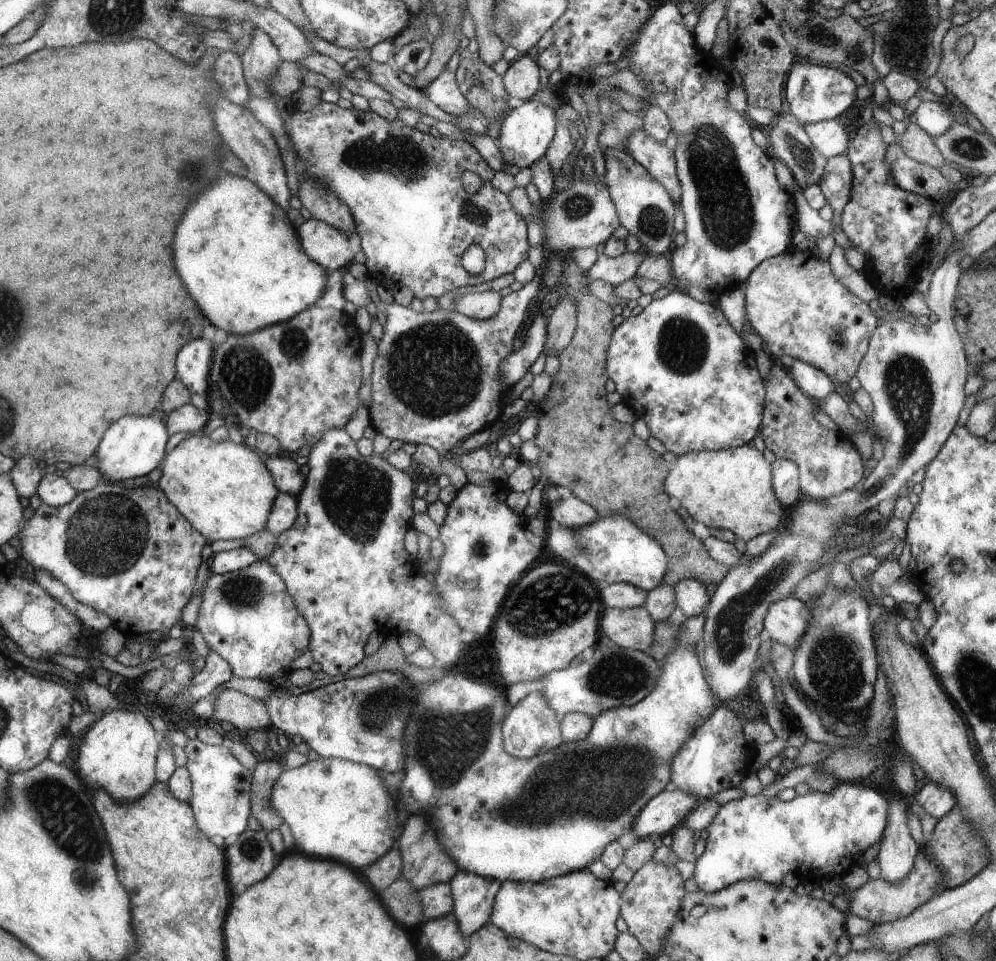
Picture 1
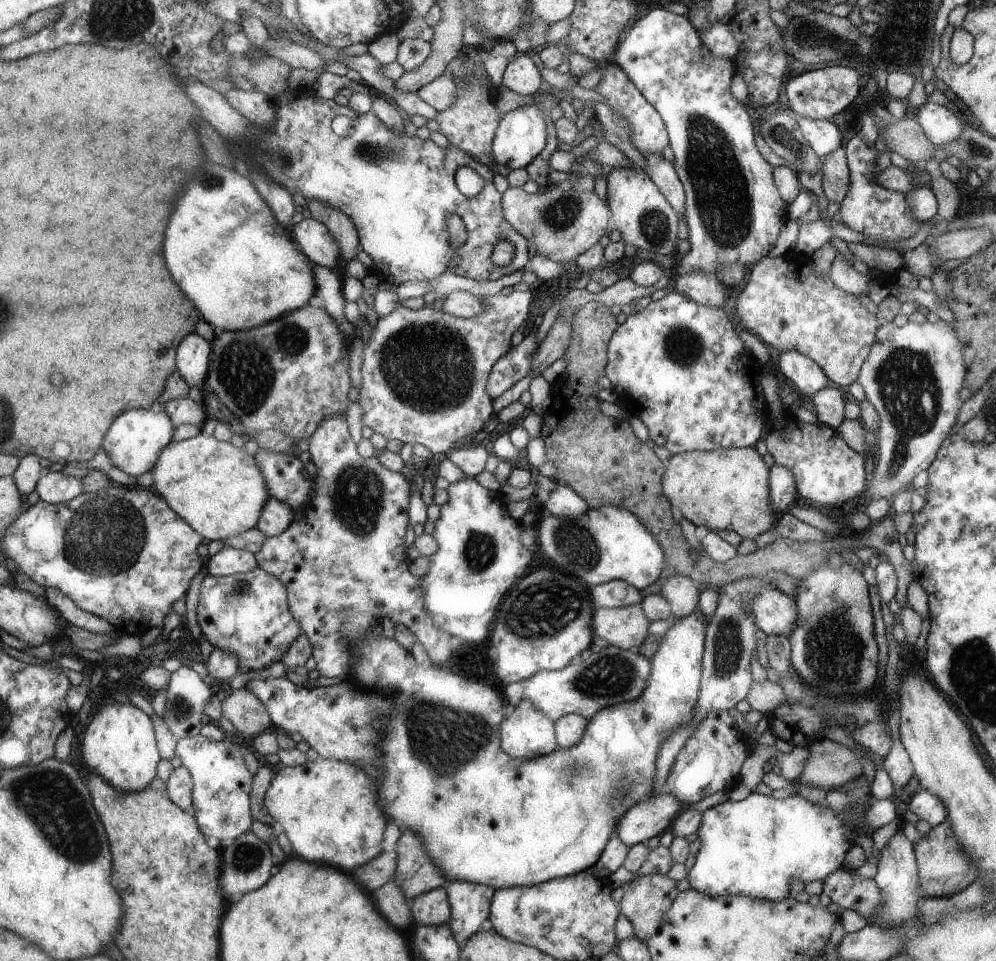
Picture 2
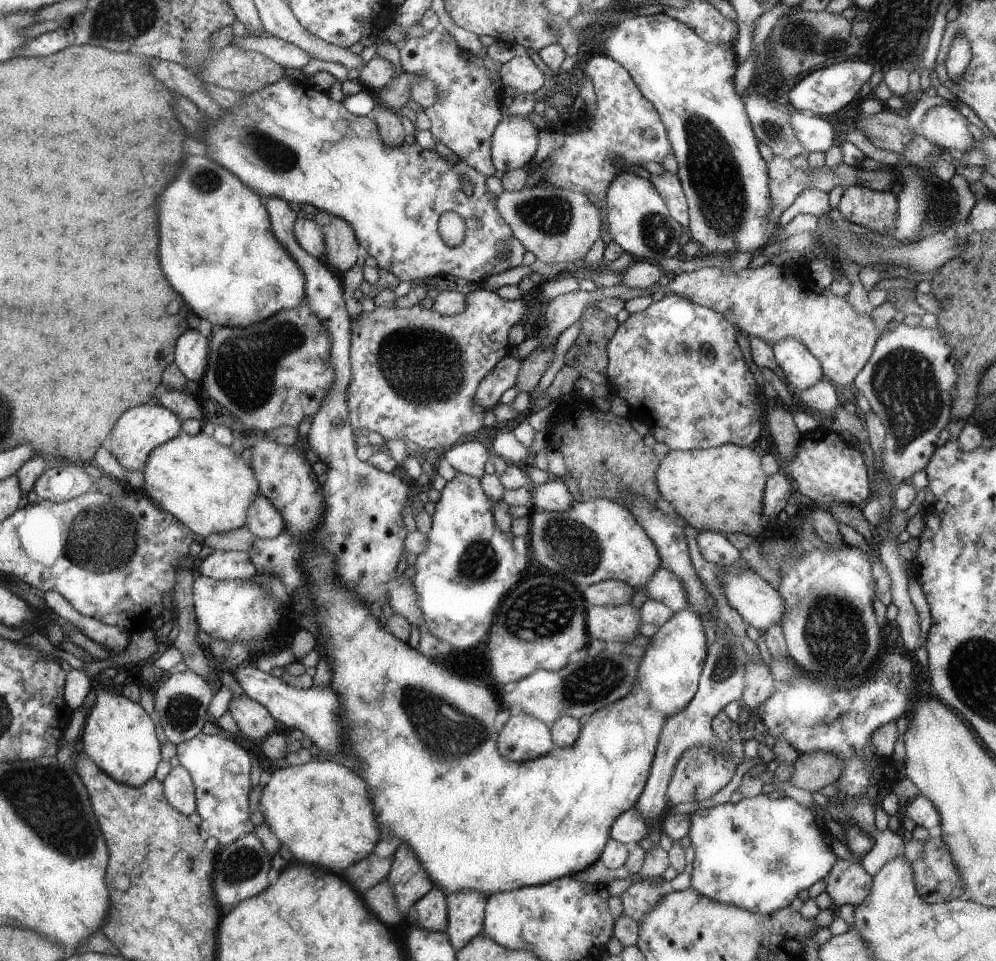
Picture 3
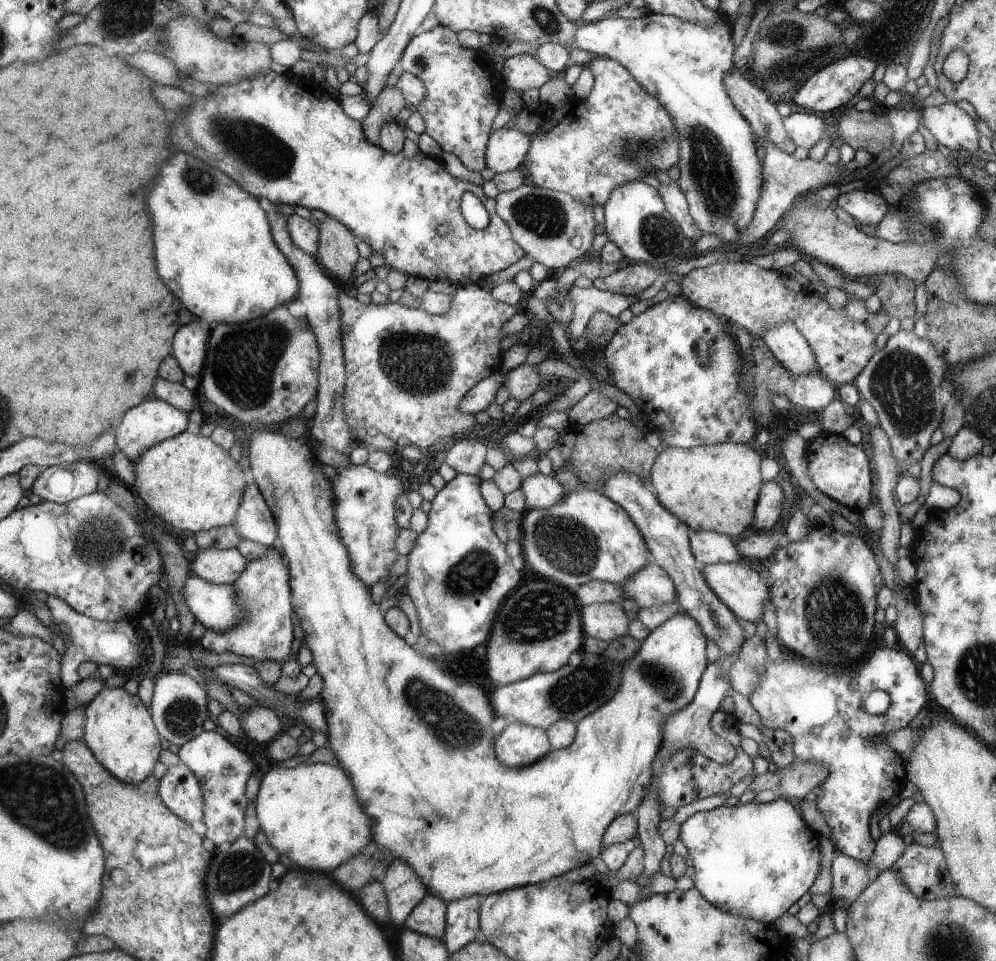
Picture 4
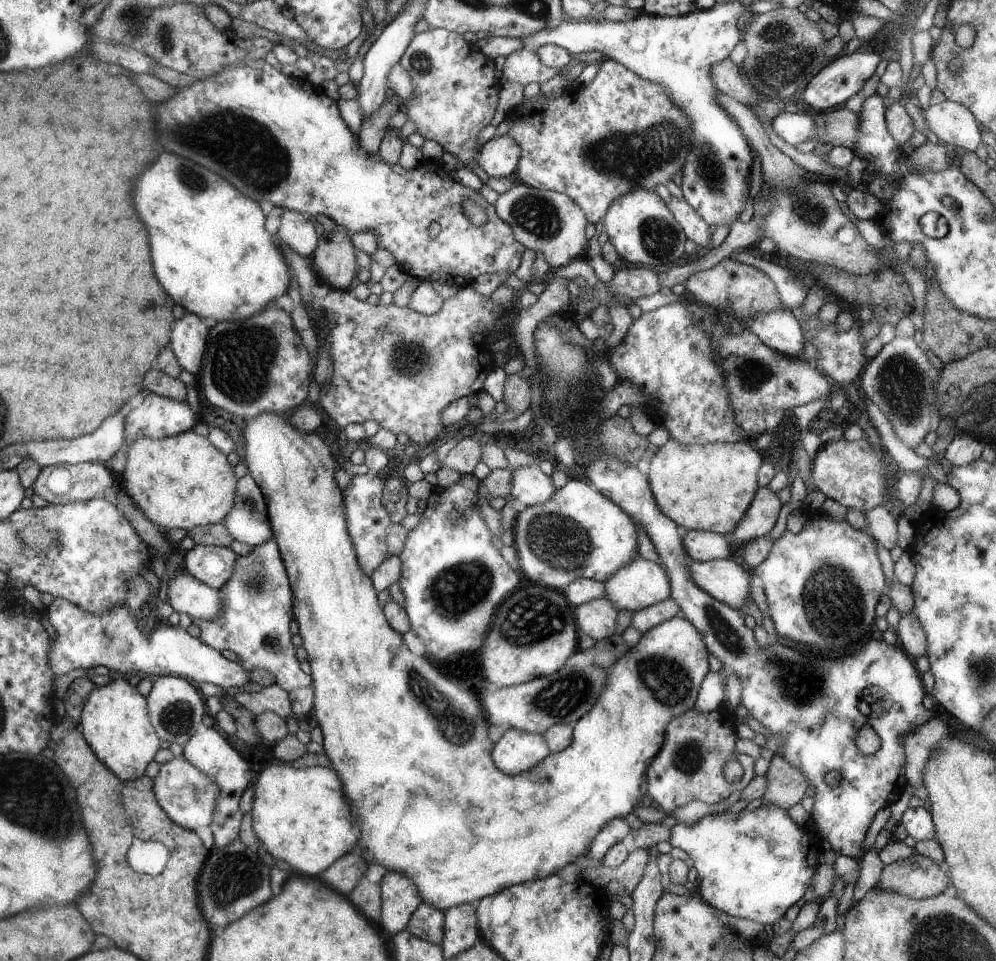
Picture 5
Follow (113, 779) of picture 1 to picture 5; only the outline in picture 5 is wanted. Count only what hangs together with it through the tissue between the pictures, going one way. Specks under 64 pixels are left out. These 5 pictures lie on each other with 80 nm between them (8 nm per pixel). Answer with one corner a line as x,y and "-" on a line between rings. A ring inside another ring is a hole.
115,675
111,679
108,685
96,686
90,693
78,727
91,749
118,778
133,781
146,775
148,766
160,750
161,738
152,728
150,710
146,710
146,698
126,680
116,680

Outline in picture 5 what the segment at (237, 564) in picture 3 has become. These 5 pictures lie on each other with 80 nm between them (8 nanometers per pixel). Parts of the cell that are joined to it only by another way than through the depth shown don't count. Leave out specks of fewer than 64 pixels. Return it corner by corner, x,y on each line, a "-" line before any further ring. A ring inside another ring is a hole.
196,545
186,552
181,569
200,582
220,589
230,581
239,558
239,554
230,547

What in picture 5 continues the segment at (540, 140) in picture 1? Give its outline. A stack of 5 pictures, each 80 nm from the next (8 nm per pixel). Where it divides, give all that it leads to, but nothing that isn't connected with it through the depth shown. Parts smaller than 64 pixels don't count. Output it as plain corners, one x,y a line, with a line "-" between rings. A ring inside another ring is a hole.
507,133
484,143
477,163
490,177
510,177
515,174
520,157
520,145

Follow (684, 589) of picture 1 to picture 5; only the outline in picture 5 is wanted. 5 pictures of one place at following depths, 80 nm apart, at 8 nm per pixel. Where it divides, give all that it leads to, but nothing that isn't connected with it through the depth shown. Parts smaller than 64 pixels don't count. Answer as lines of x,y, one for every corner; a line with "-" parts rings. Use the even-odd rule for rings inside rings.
638,555
632,562
619,568
604,584
605,598
613,602
618,611
622,609
630,612
639,611
671,597
671,581
667,572
658,563

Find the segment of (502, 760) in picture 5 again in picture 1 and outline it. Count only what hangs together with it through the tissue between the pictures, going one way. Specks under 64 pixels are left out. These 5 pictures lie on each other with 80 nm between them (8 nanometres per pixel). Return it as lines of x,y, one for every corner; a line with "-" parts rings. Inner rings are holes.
539,687
534,688
526,698
517,702
510,714
504,718
503,740
507,753
519,759
529,759
560,747
564,744
561,722
562,719
551,707
543,690

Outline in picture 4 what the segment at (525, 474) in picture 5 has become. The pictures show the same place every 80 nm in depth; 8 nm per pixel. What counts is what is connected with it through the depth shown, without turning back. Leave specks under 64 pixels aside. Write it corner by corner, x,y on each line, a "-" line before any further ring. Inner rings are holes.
540,472
523,480
520,489
525,494
528,510
549,509
557,505
567,493
554,474
543,475

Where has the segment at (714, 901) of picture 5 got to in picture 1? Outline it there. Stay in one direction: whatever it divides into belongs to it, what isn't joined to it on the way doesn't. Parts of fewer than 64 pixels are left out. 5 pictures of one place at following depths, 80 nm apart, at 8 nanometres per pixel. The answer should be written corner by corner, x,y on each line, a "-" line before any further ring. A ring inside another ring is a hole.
838,783
831,792
824,793
822,791
810,791
807,795
797,795
791,801
782,801
779,797
765,797
762,793
759,795
746,795
742,799
730,801
720,807
715,819
707,826
709,837
702,856
695,862
695,871
693,878
699,886
700,891
708,893
726,889
735,882
745,881
746,879
755,878
769,882
773,885
782,885
782,879
788,872
793,872
801,878
807,878
810,874
819,874
823,878
829,876
843,876
852,867
857,866
855,856
864,854
868,848
880,844
883,840
883,833
886,832
888,818
890,818
890,802
886,796
882,794
882,790
875,785
866,783

